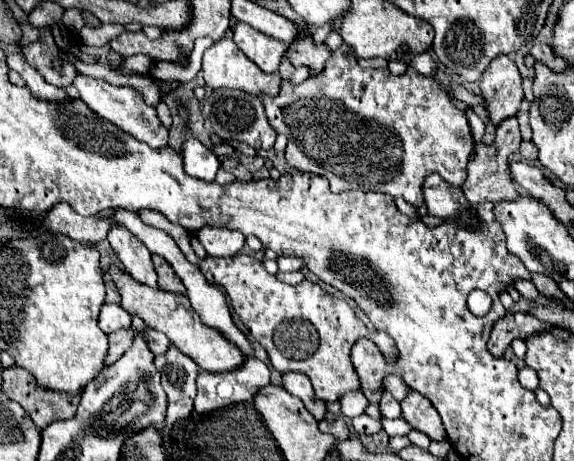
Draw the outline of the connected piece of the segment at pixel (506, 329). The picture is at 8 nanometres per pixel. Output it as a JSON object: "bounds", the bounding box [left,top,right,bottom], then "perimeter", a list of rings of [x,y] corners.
{"bounds":[487,314,553,358],"perimeter":[[[507,314],[505,318],[501,318],[501,322],[497,322],[497,326],[493,326],[491,330],[491,338],[487,342],[487,350],[495,356],[501,358],[507,350],[507,346],[519,338],[519,340],[527,340],[533,334],[541,334],[545,330],[553,328],[553,324],[549,322],[541,322],[537,318],[531,318],[529,314]]]}

